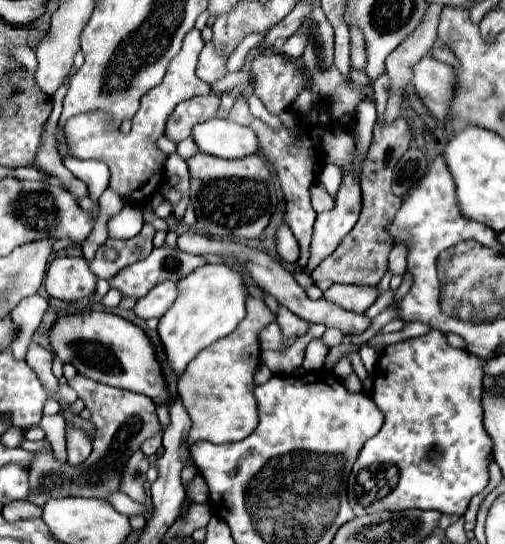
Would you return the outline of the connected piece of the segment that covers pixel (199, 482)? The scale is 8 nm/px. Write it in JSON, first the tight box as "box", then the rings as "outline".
{"box":[187,476,209,504],"outline":[[[195,476],[193,482],[187,486],[187,496],[197,502],[197,504],[207,504],[209,502],[209,488],[207,484],[203,482],[203,476]]]}

